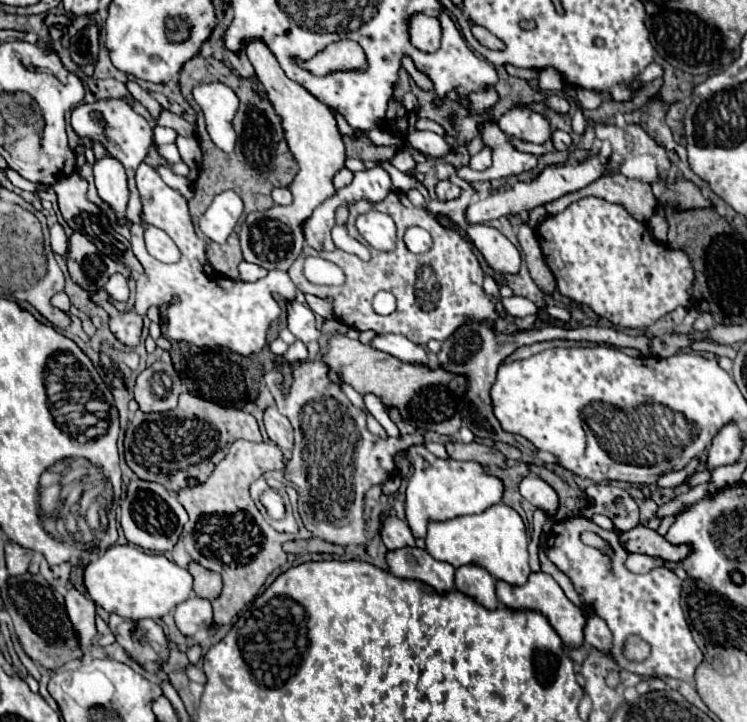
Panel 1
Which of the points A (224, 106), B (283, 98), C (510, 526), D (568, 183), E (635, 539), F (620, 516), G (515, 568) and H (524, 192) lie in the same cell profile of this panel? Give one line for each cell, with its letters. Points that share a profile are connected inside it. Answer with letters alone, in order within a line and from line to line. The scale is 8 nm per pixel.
A
B
C G
D H
E
F

